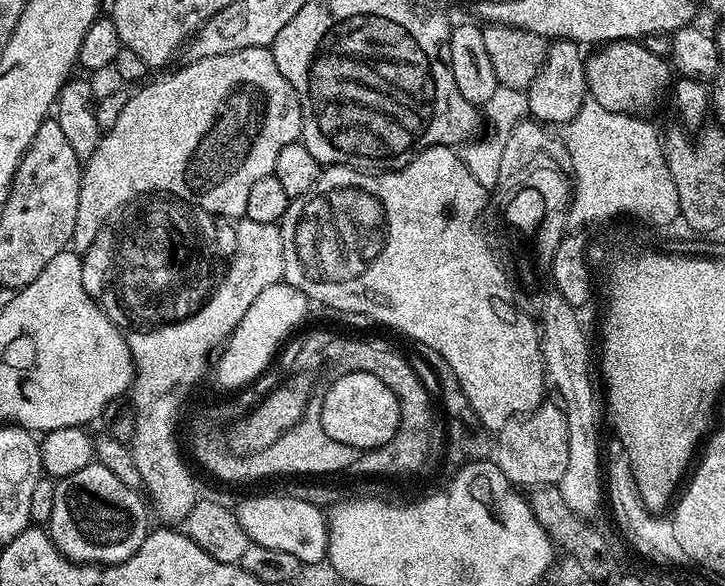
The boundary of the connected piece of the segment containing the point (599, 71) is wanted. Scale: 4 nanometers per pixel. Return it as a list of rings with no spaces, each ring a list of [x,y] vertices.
[[[618,40],[599,47],[585,59],[589,97],[606,110],[628,115],[645,115],[672,84],[672,68],[662,56],[650,53],[643,43]]]

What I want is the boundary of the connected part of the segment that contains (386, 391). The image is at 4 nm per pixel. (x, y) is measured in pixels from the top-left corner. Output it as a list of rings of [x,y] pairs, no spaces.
[[[346,372],[337,379],[319,401],[321,424],[337,442],[359,450],[374,449],[390,442],[399,429],[399,404],[394,392],[374,374]]]

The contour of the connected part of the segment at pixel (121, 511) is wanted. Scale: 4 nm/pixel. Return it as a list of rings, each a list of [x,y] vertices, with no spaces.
[[[93,462],[74,474],[61,476],[55,481],[55,486],[54,510],[48,519],[46,531],[58,551],[68,560],[76,564],[101,566],[123,564],[148,537],[149,509],[141,493],[124,485],[118,474],[106,470],[104,464]]]

